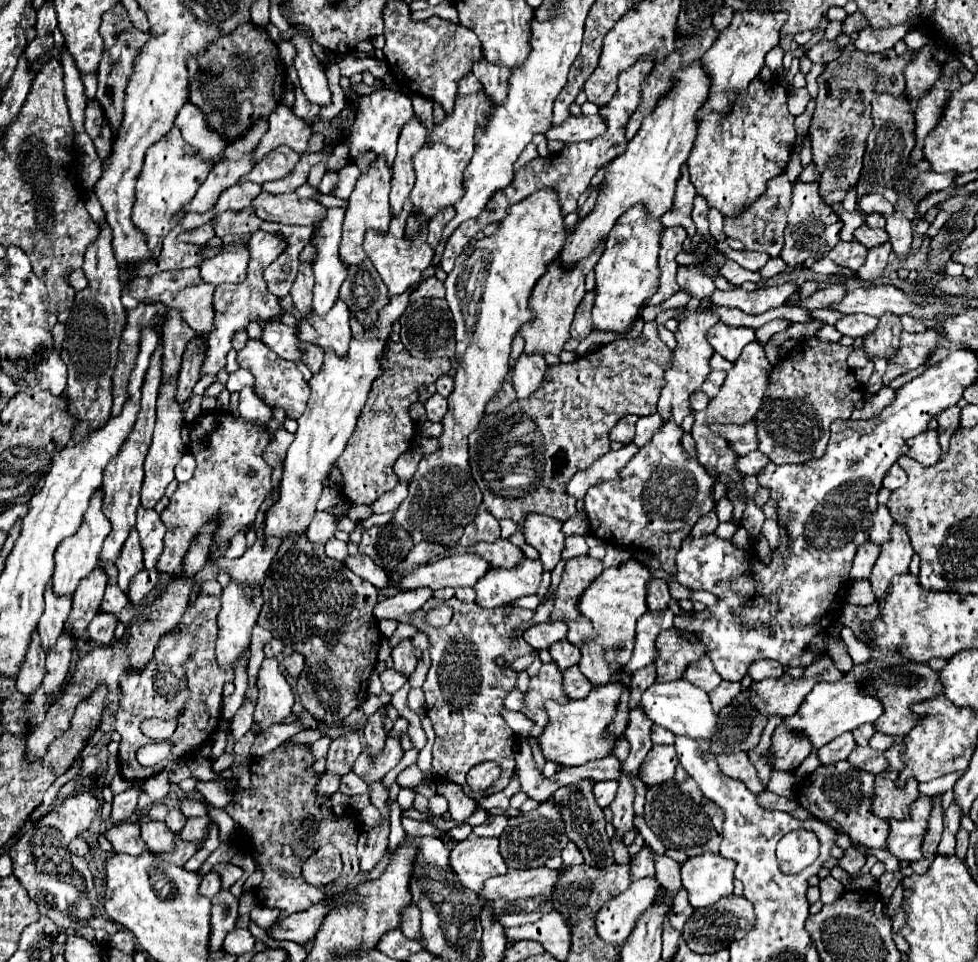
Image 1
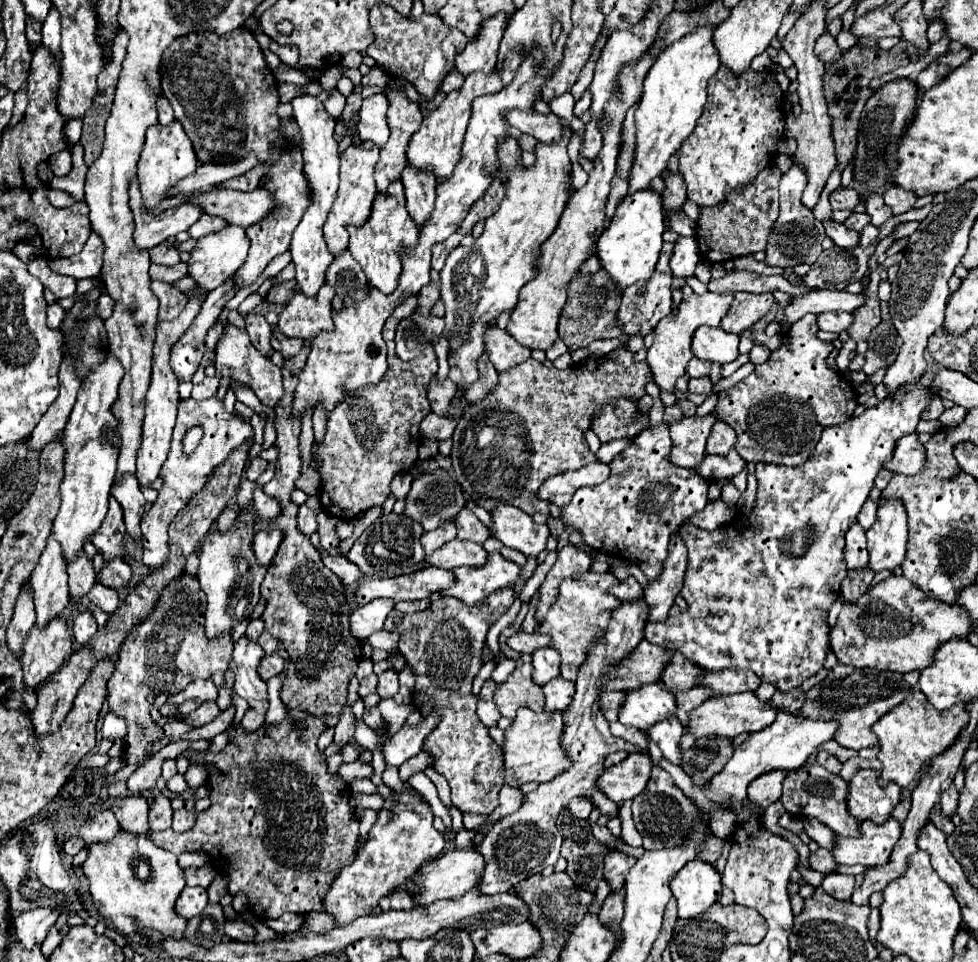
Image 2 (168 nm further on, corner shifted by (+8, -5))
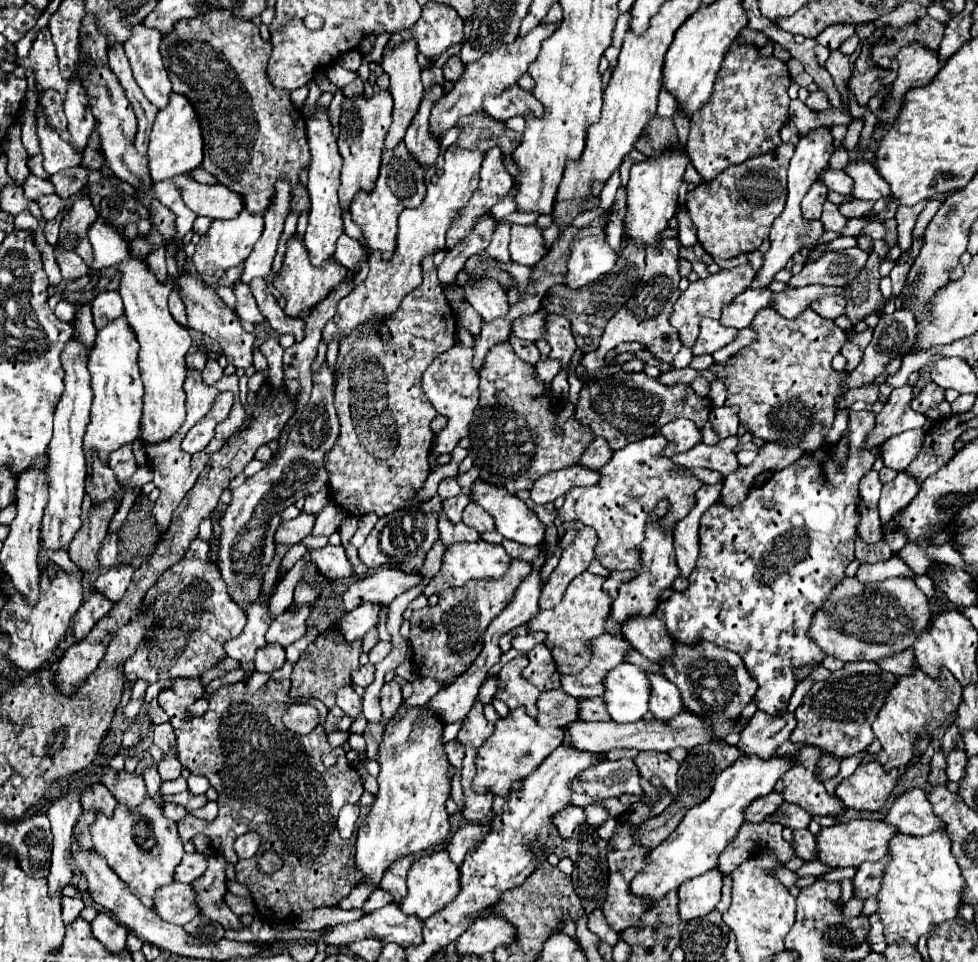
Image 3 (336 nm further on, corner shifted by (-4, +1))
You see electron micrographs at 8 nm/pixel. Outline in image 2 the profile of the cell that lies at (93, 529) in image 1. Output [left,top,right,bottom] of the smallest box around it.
[51,354,123,564]

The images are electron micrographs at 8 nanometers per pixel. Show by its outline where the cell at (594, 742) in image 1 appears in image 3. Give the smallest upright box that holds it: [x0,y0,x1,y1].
[473,706,563,796]

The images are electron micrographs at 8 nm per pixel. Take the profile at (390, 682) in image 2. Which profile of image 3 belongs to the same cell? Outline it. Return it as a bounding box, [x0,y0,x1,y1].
[381,682,403,720]

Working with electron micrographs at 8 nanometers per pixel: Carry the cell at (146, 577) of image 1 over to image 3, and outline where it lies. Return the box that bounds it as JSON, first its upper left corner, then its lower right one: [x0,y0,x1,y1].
[99,532,117,568]

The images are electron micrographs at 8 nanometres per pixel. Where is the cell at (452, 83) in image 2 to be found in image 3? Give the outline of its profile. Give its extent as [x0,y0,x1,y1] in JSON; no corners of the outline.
[443,56,465,82]

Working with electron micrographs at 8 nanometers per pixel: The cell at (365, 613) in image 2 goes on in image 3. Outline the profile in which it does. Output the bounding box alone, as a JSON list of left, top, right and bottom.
[333,604,379,642]

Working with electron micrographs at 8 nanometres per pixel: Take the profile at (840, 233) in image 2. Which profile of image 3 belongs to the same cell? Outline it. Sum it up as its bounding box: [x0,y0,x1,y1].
[819,202,847,232]

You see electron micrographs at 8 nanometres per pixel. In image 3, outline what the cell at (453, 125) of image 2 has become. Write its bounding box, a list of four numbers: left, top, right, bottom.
[431,22,561,138]

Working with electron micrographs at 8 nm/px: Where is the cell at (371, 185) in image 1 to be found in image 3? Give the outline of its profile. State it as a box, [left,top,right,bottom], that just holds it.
[337,90,393,208]

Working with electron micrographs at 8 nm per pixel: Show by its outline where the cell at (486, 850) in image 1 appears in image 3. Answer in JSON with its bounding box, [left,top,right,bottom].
[399,850,459,920]

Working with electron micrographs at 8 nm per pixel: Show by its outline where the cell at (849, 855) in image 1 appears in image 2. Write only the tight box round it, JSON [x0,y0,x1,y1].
[811,848,837,874]

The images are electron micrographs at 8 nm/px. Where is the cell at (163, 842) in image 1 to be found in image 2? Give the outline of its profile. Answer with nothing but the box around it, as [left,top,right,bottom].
[111,796,149,836]

